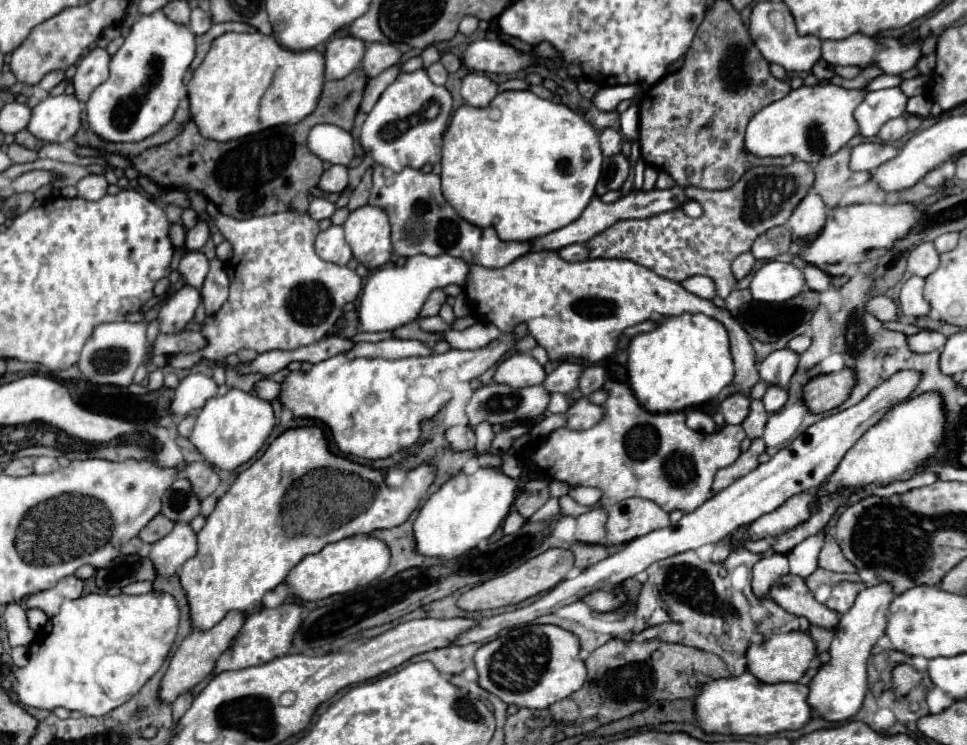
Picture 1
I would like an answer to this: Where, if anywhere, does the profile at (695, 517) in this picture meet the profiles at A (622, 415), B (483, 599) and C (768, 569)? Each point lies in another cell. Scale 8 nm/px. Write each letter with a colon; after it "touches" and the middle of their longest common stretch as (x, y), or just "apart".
A: touches (700, 505)
B: touches (539, 595)
C: apart

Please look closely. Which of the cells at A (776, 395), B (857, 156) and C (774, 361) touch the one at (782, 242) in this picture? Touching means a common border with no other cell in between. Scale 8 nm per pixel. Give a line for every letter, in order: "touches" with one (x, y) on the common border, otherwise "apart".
A: apart
B: apart
C: apart

